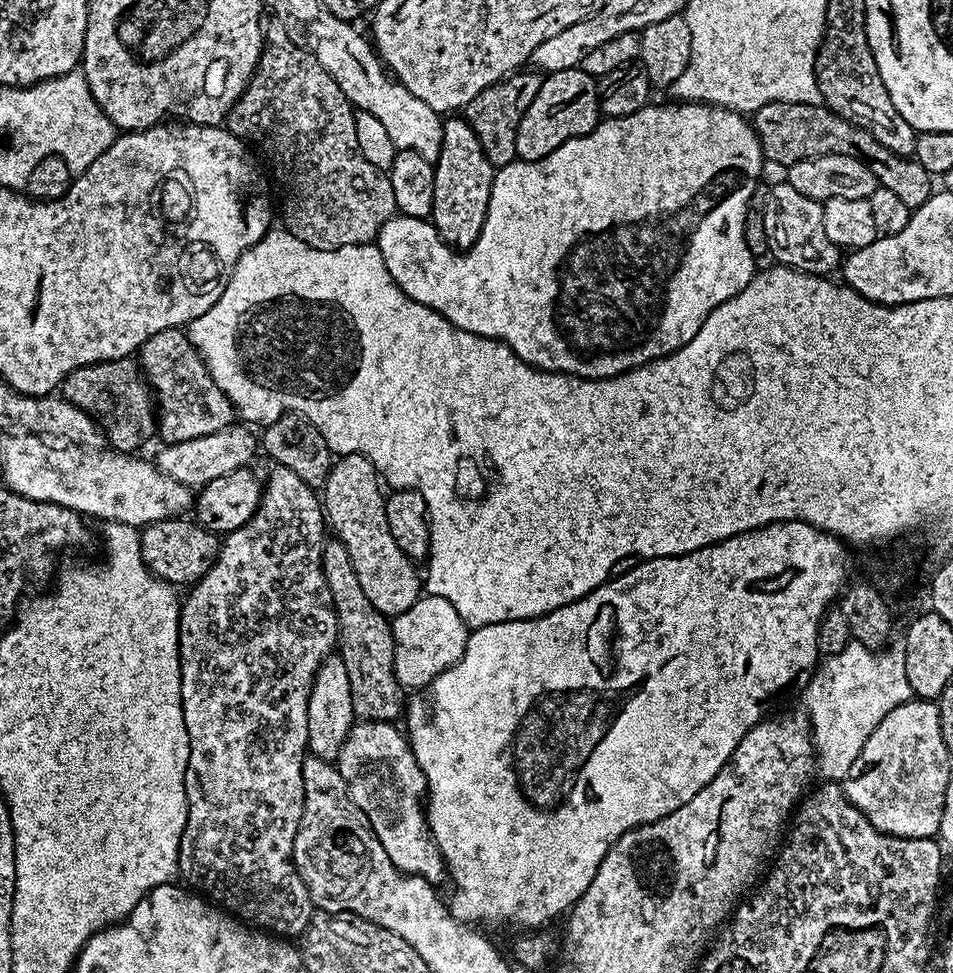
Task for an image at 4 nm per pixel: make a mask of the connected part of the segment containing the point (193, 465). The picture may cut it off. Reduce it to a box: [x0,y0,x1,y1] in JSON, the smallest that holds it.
[154,423,258,486]

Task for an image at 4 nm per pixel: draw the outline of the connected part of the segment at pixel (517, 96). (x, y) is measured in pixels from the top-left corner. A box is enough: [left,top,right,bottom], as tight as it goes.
[462,70,544,169]

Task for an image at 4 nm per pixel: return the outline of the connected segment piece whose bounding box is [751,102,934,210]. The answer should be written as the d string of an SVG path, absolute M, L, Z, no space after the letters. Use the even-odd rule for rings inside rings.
M770 102L762 106L751 117L765 161L781 166L802 162L806 158L825 156L826 154L846 154L846 158L858 158L874 174L877 185L898 194L901 202L906 202L910 209L925 204L934 191L933 177L915 158L899 156L894 150L886 150L874 134L860 128L841 116L835 116L830 109L819 104L791 104L790 102Z

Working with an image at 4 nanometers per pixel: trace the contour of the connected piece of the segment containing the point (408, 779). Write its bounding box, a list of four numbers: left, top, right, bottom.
[338,720,446,886]

